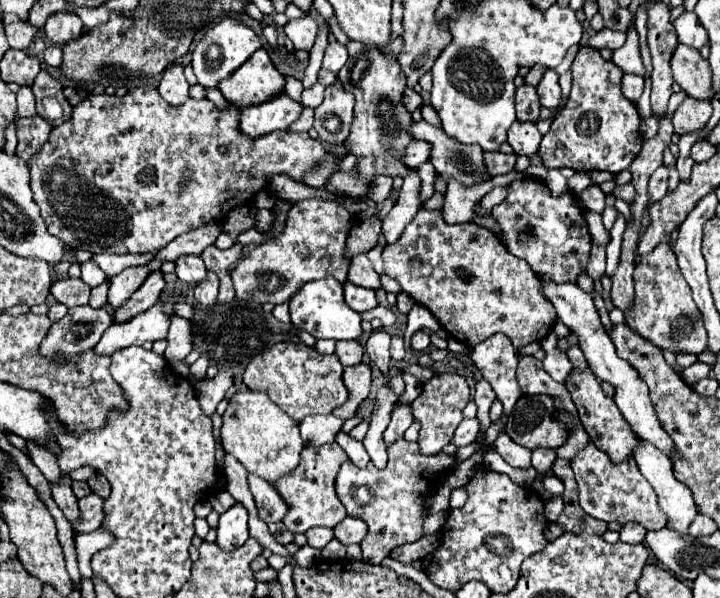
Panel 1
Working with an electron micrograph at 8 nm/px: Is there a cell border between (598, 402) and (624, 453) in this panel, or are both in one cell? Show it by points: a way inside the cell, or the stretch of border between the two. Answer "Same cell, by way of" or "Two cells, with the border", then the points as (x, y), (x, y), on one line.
Same cell, by way of (615, 422), (615, 433)

